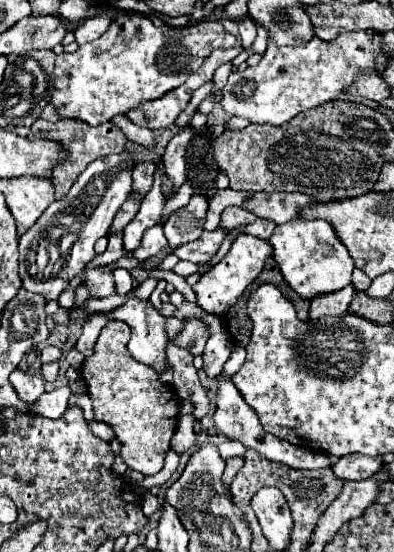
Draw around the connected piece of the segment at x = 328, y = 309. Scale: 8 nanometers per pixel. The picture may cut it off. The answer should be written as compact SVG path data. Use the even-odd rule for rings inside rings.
M349 284L343 290L335 292L335 294L323 294L319 296L315 302L311 302L309 308L309 320L319 320L323 316L341 316L347 314L349 310L349 302L353 300L355 288Z

